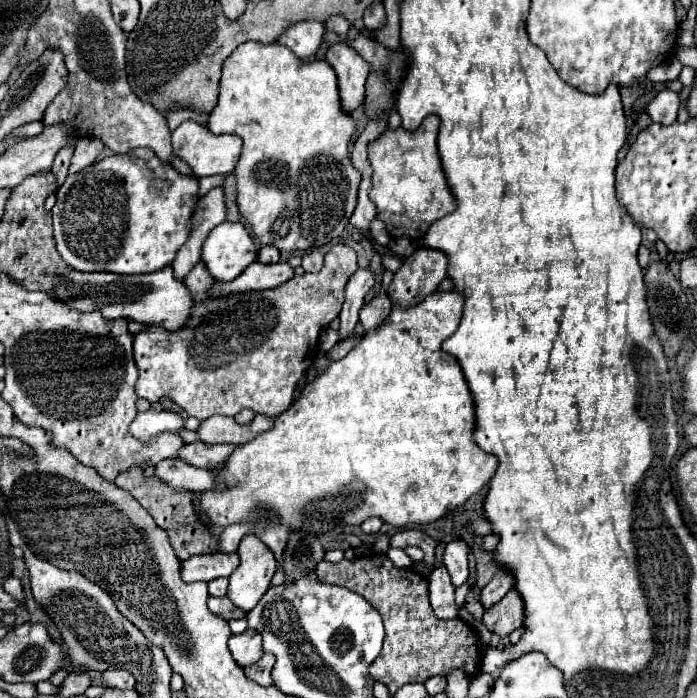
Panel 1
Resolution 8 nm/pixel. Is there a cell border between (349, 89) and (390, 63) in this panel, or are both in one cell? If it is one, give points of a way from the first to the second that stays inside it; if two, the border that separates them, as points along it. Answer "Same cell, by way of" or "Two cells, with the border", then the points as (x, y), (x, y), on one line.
Two cells, with the border (332, 45), (335, 44), (335, 42), (348, 42), (349, 46), (352, 46), (369, 63), (370, 72), (369, 77), (366, 81), (366, 99)

